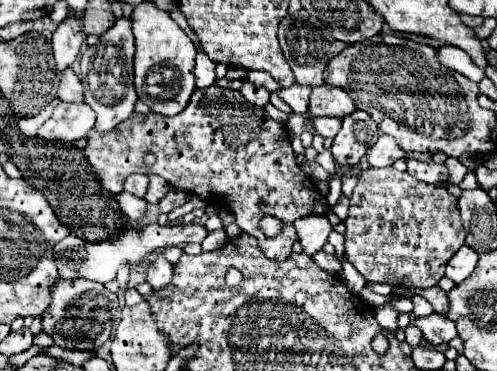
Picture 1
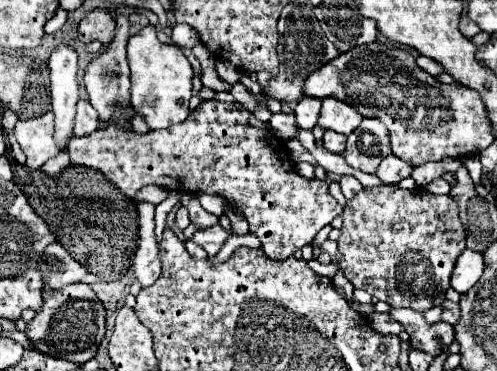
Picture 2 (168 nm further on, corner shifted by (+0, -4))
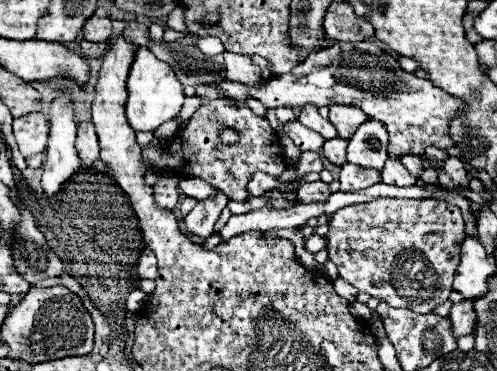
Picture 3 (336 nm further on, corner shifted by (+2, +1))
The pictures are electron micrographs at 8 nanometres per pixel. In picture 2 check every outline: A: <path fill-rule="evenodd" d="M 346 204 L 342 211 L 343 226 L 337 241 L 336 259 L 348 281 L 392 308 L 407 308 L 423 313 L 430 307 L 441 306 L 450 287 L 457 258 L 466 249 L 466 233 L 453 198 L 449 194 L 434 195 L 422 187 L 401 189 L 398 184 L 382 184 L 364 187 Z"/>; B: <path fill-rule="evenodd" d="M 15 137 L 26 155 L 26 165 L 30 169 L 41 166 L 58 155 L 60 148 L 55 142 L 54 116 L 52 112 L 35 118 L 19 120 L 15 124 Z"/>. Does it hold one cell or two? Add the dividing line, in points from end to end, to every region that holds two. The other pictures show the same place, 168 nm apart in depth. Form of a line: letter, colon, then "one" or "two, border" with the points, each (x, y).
A: one
B: one

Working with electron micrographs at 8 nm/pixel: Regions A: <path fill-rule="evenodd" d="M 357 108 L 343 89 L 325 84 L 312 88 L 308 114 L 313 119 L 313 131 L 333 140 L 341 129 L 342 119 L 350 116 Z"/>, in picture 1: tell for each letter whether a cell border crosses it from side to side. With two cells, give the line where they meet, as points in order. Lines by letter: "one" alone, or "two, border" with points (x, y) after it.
A: two, border (313, 119), (316, 116), (326, 115), (337, 116), (341, 120)

